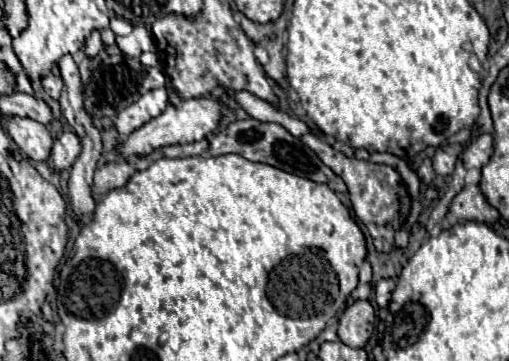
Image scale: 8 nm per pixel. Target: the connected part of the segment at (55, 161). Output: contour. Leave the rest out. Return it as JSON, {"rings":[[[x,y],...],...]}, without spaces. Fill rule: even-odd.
{"rings":[[[63,133],[63,135],[57,137],[57,141],[55,141],[53,149],[51,149],[49,165],[57,173],[61,173],[63,169],[71,169],[71,165],[79,157],[79,153],[81,153],[79,137],[75,133]]]}

